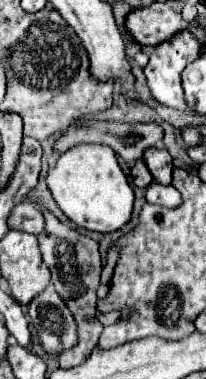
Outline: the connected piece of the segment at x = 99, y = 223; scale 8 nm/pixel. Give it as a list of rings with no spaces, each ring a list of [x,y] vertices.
[[[77,145],[65,151],[47,175],[49,191],[59,209],[79,227],[95,233],[113,233],[131,221],[133,189],[109,147]]]

